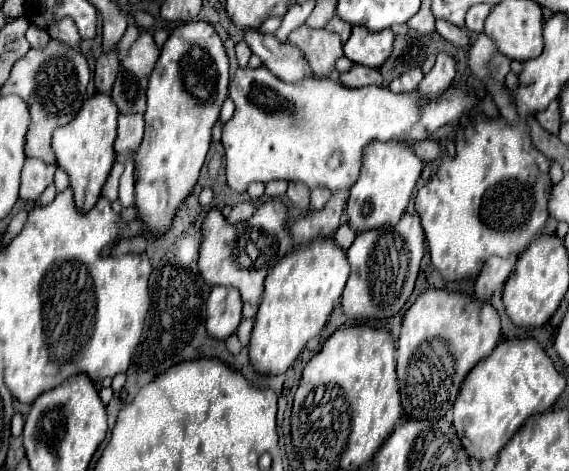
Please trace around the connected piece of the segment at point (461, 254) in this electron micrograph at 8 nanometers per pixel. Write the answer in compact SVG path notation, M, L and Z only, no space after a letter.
M475 119L475 125L465 125L461 131L457 129L455 147L457 153L453 161L451 157L445 157L437 175L433 175L415 197L415 209L421 217L431 263L445 281L475 279L481 265L491 255L509 257L511 253L519 255L523 249L527 249L547 221L547 199L553 187L547 175L549 159L533 149L529 133L523 125L509 127L503 119Z

